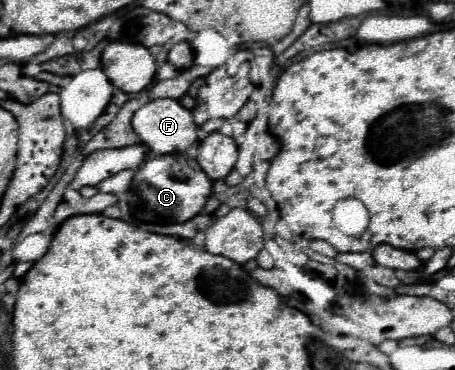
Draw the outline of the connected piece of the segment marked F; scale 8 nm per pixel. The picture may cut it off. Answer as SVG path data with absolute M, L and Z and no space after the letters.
M151 99L141 109L135 111L131 125L139 139L151 147L153 153L175 153L187 151L197 141L199 127L195 125L191 111L181 107L177 99Z

